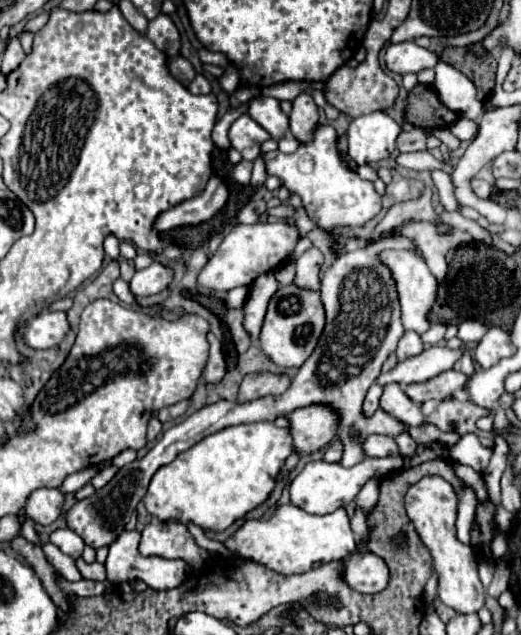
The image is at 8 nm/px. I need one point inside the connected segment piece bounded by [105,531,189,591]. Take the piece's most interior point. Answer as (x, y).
(124, 563)

